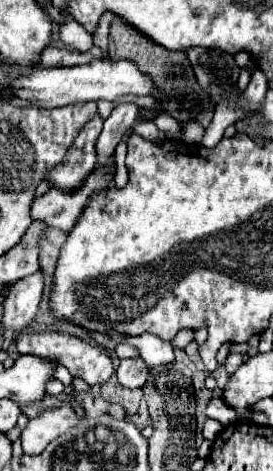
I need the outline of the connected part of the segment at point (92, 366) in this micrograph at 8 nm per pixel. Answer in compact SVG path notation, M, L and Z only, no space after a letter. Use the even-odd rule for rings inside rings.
M24 331L20 337L16 337L16 347L18 347L20 355L34 355L34 357L40 357L40 359L56 359L74 377L86 379L88 385L104 383L114 373L114 363L112 363L110 355L102 347L98 347L94 341L86 341L86 339L74 337L70 333L60 333L60 331L52 331L52 333L28 333L28 331Z

